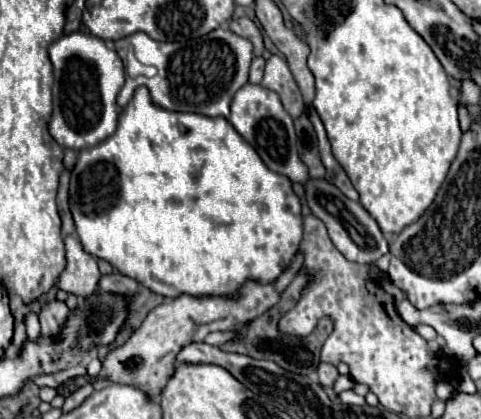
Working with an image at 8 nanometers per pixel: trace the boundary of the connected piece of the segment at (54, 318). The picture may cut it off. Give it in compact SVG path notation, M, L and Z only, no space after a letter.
M53 300L43 304L41 312L39 312L39 322L41 322L41 334L43 336L55 336L61 326L65 324L69 316L69 308L65 306L65 302L61 300Z

